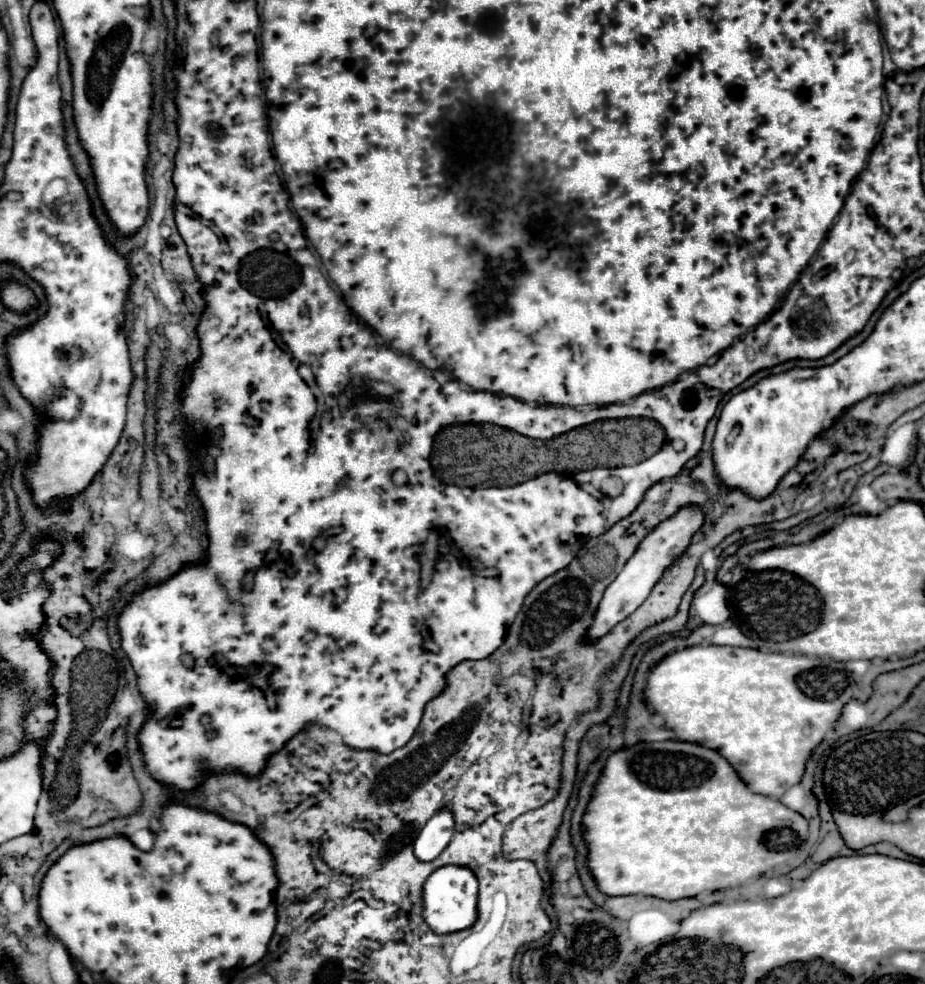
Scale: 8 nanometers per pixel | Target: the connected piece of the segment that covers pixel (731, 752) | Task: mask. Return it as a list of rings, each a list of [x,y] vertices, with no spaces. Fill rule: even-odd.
[[[711,642],[709,646],[689,646],[669,652],[649,670],[643,694],[647,708],[665,718],[665,726],[675,734],[675,740],[687,740],[717,750],[751,792],[781,798],[789,786],[799,784],[811,750],[823,740],[825,732],[835,728],[841,708],[853,698],[847,690],[845,670],[835,668],[833,660],[815,656],[771,654],[753,650],[753,646],[731,648]]]

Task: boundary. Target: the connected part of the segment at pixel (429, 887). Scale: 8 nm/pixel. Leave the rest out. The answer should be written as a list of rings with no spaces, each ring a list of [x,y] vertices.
[[[443,866],[437,868],[423,886],[425,922],[437,934],[449,934],[469,928],[477,918],[477,878],[469,868]]]

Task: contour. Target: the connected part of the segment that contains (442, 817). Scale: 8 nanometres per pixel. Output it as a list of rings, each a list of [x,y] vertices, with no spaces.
[[[449,810],[437,812],[419,832],[413,844],[413,854],[419,862],[435,860],[453,836],[453,814]]]

